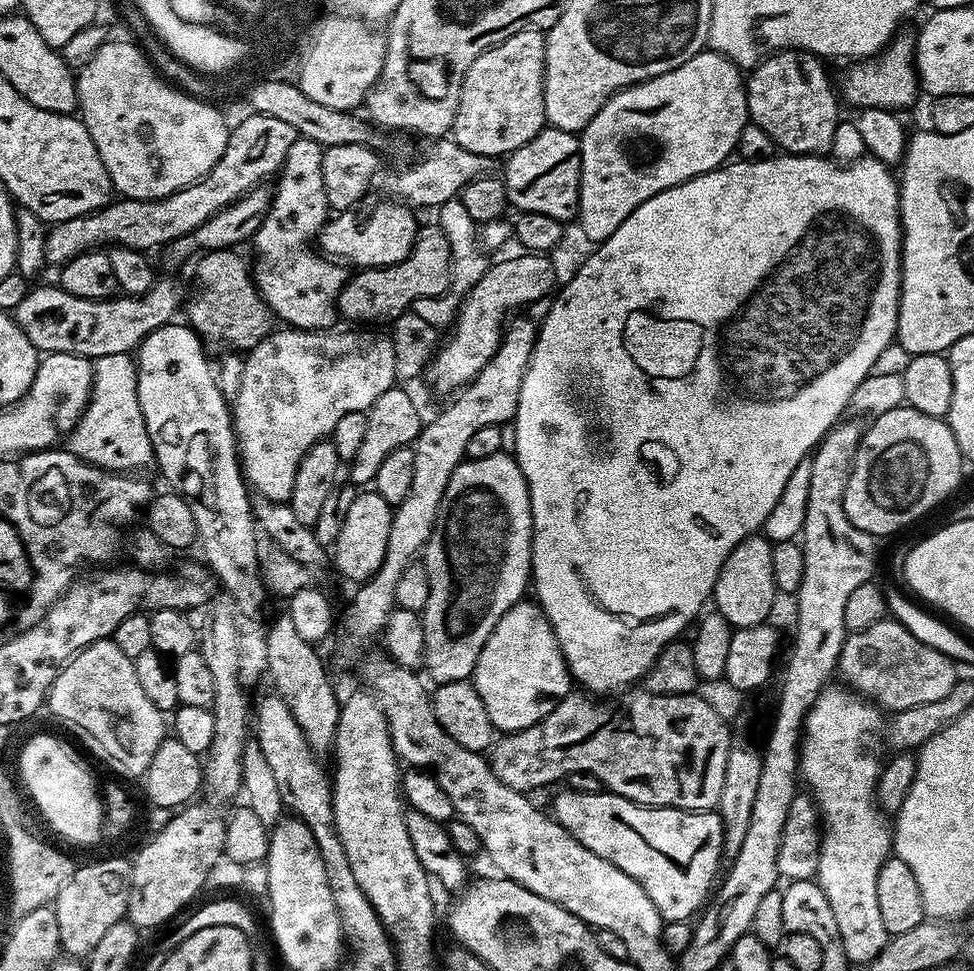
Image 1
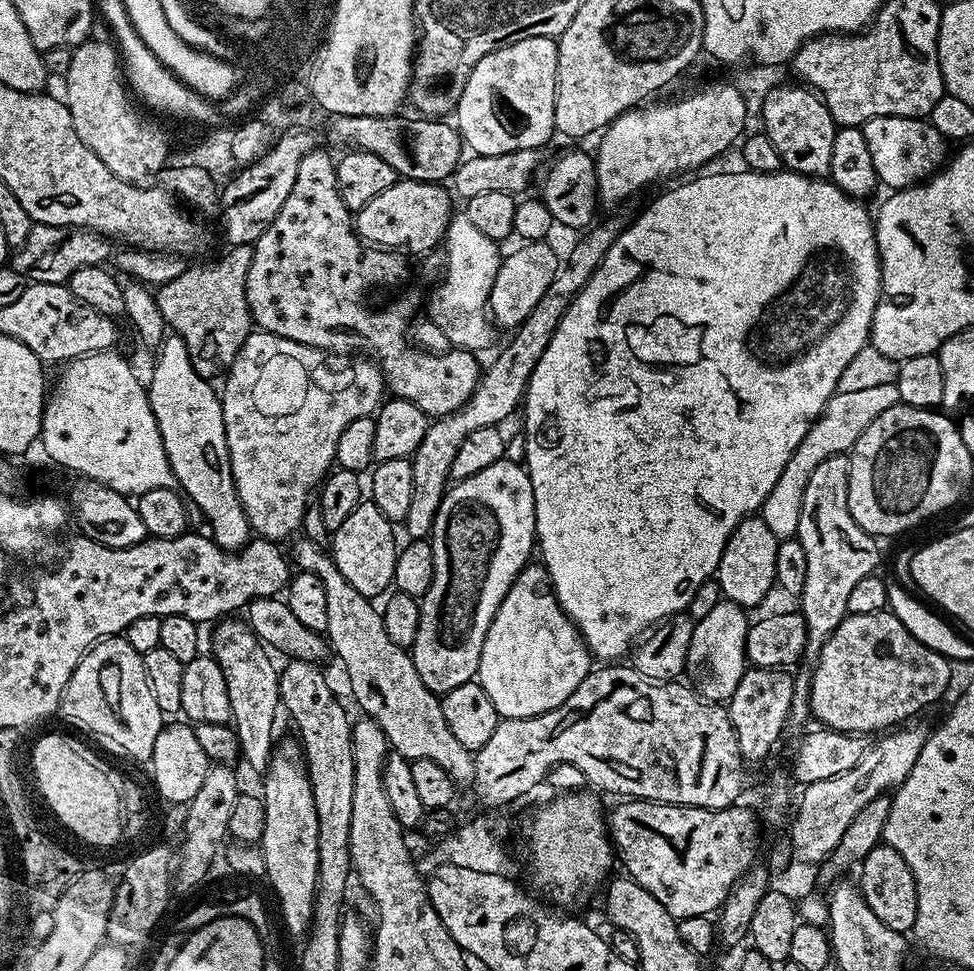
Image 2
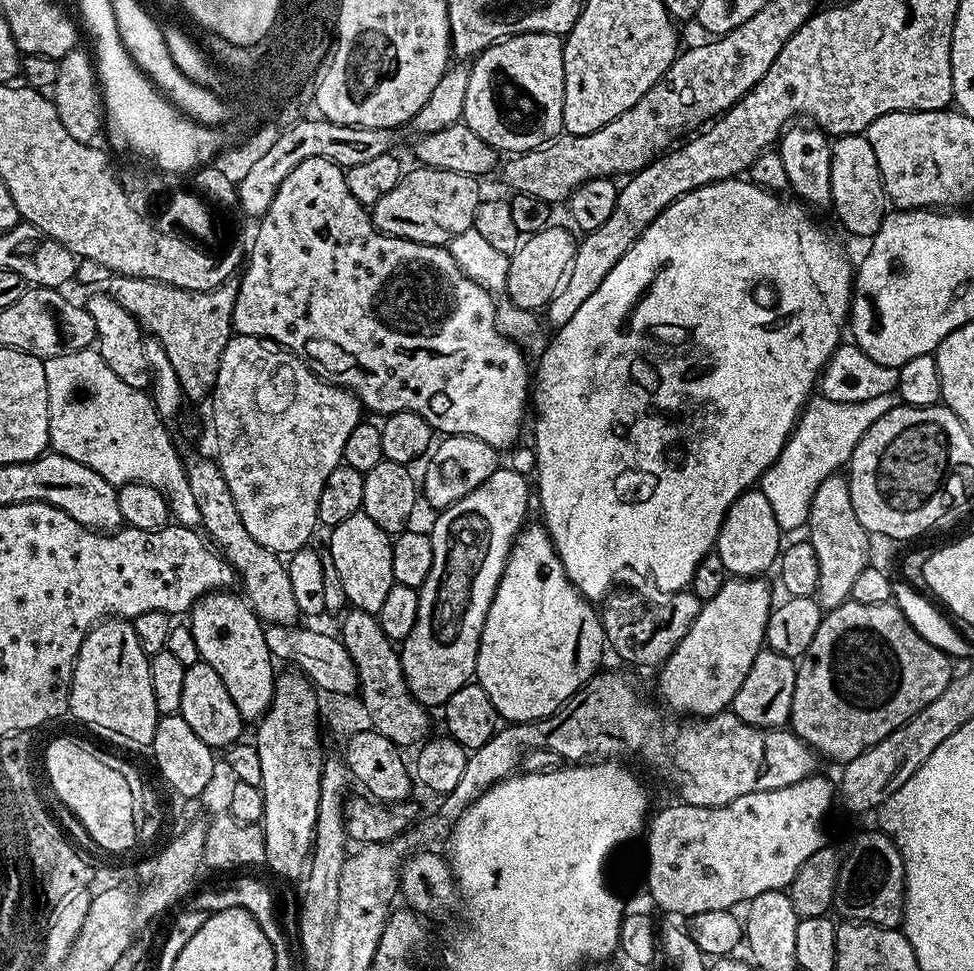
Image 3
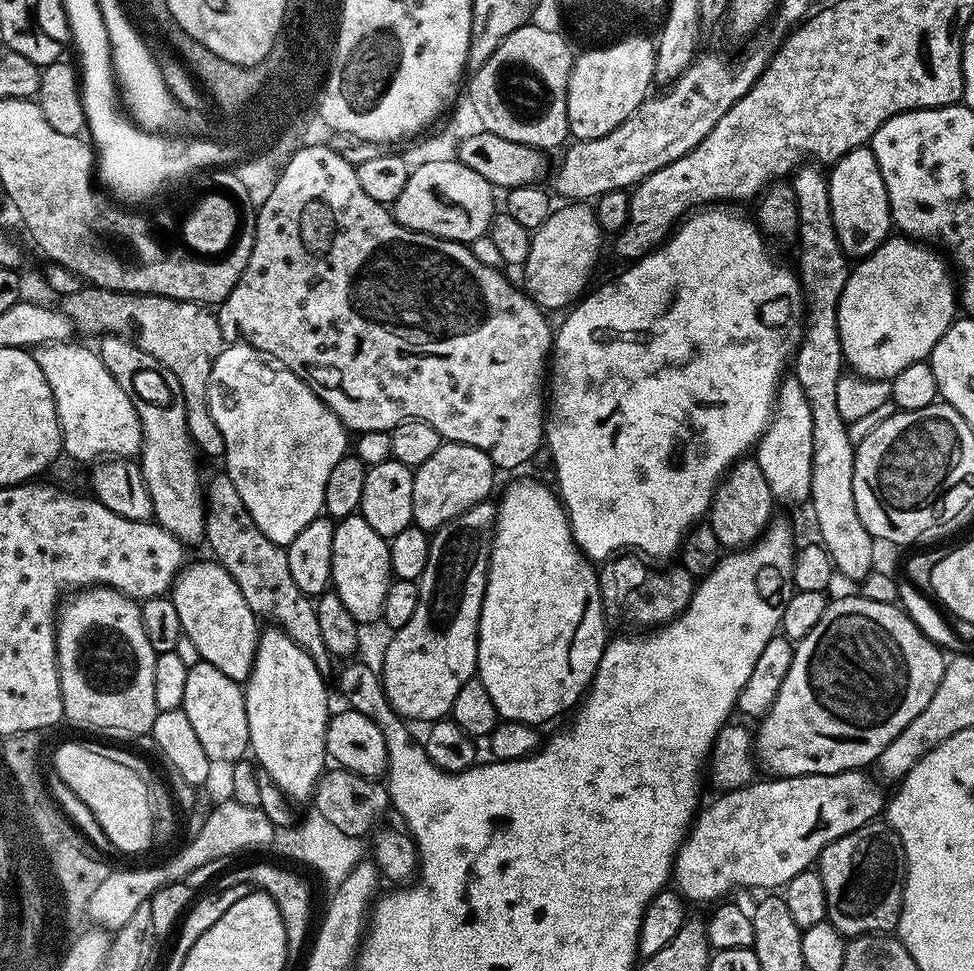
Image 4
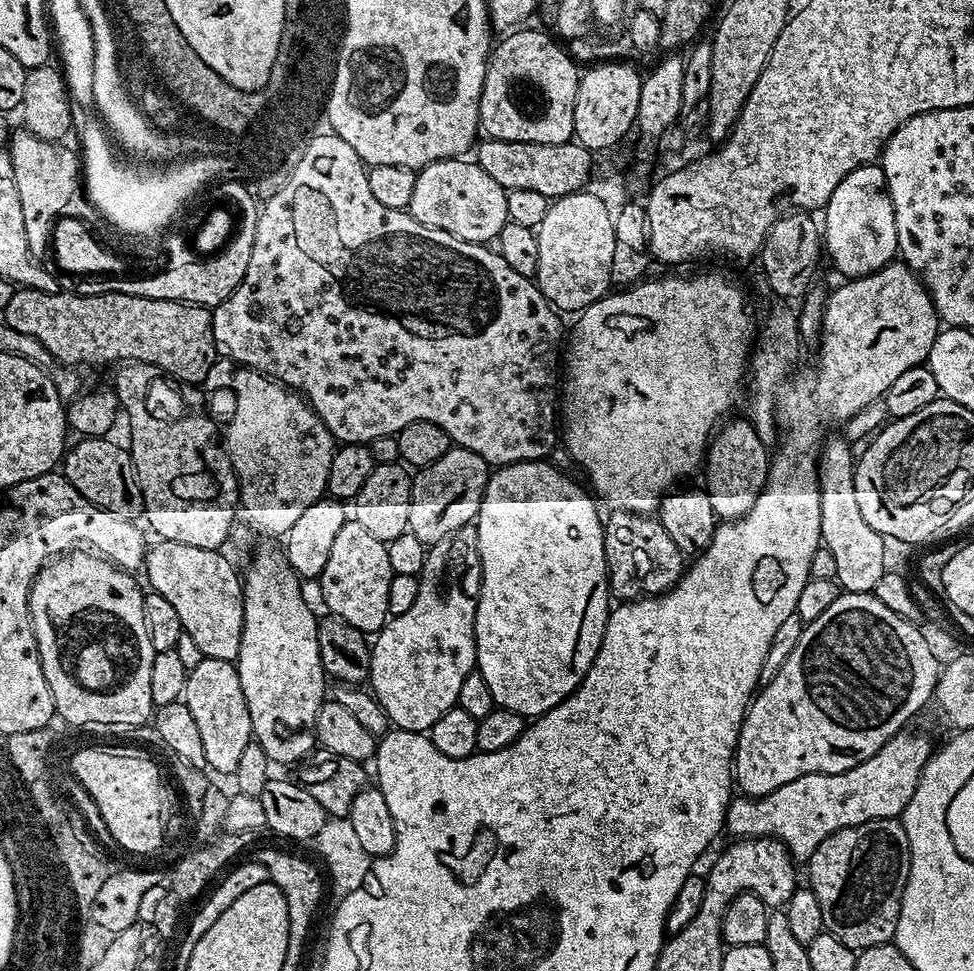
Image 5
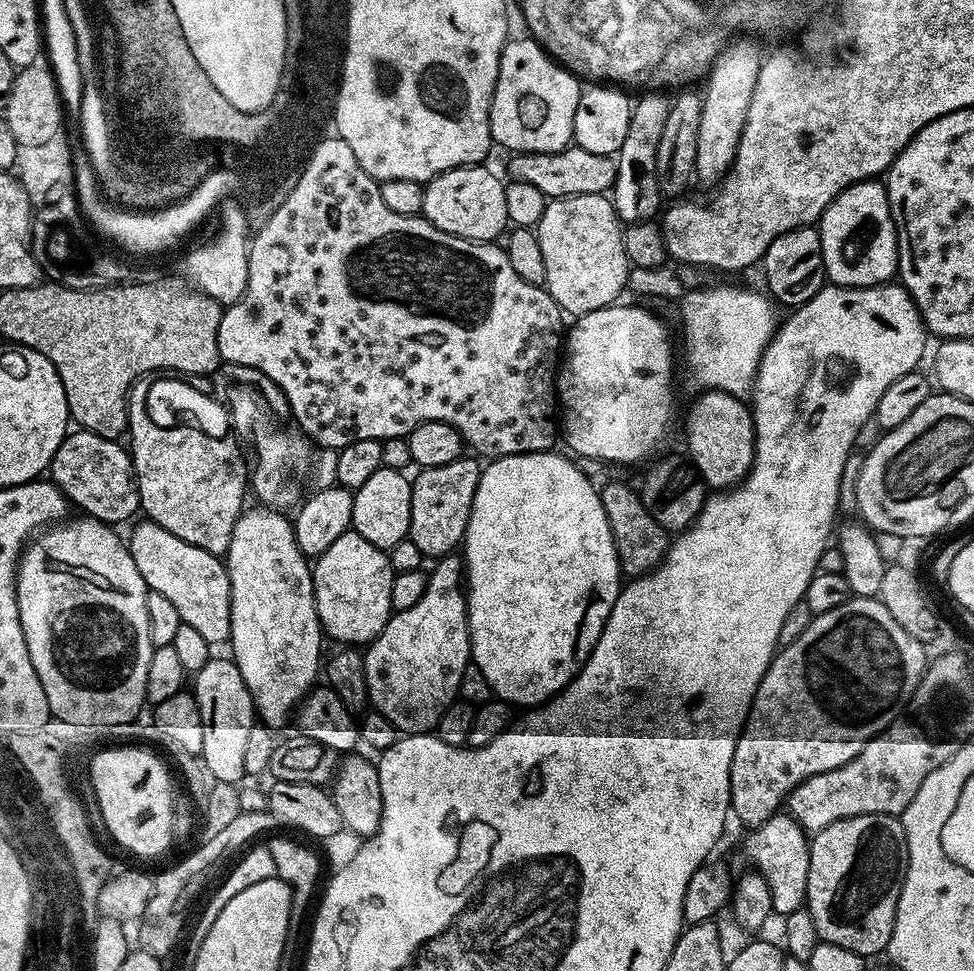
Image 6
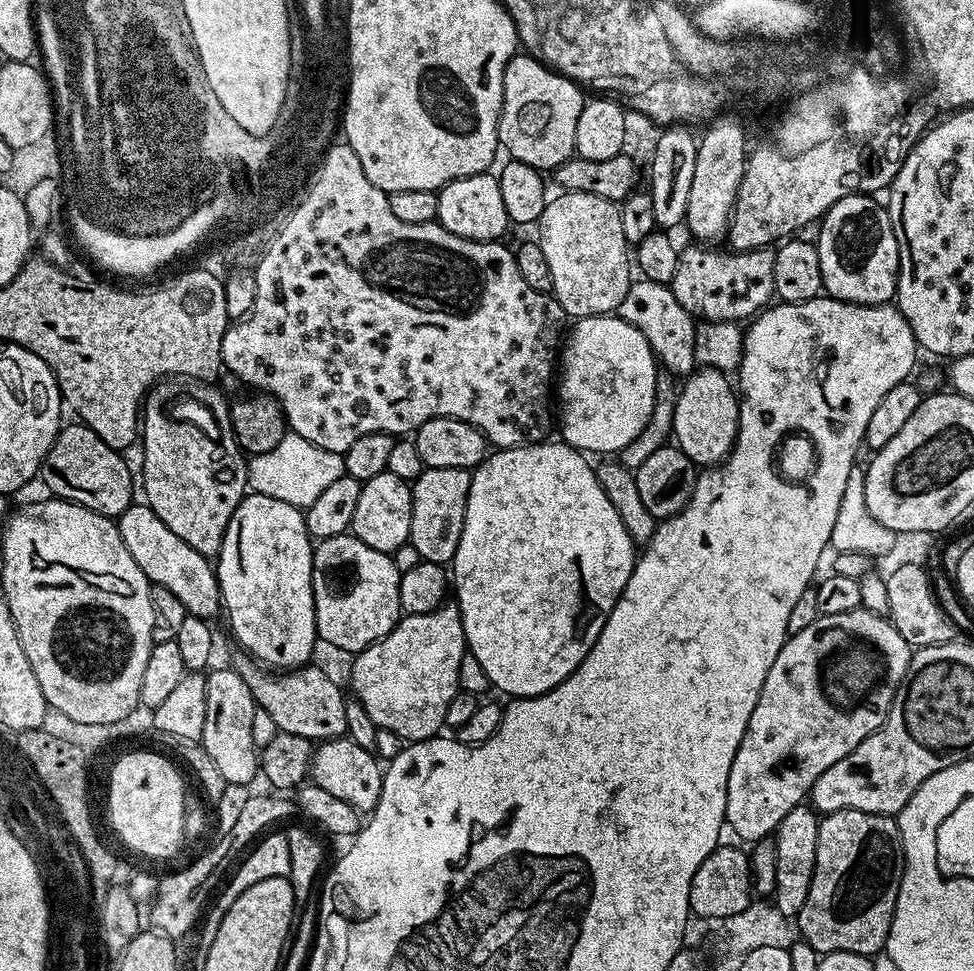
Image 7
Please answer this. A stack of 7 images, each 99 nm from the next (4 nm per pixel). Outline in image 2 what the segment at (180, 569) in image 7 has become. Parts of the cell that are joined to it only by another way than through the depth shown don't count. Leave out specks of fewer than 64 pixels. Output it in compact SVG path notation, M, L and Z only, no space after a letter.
M224 618L215 625L212 632L211 655L216 657L218 666L222 666L222 674L226 678L226 694L230 694L230 710L232 718L231 727L236 730L236 741L240 743L240 756L257 774L267 771L269 762L272 760L274 743L272 744L272 731L276 728L276 711L281 711L280 702L280 673L277 665L272 665L273 657L269 649L260 643L260 640L247 623L240 618Z

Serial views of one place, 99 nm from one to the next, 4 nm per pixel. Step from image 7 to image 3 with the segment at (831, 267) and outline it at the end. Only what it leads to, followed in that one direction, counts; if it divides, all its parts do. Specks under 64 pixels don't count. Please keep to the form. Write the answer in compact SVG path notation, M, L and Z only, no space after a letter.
M863 133L835 137L831 145L833 211L850 233L871 238L881 228L881 223L888 212L888 199L874 148L870 146L867 135Z

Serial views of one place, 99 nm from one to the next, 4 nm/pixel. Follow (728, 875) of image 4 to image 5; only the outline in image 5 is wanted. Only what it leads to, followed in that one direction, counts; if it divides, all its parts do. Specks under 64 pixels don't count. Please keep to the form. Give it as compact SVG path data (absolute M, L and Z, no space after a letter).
M908 731L897 732L878 754L850 770L842 770L842 774L806 774L765 796L733 799L724 819L727 831L732 831L736 838L771 836L783 842L793 861L806 862L814 850L838 830L871 820L903 817L910 798L914 798L922 770L934 751L930 737Z

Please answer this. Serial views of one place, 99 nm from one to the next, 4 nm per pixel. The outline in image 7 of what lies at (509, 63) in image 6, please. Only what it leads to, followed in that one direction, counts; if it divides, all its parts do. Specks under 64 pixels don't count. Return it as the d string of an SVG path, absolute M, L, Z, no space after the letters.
M517 54L504 71L504 101L500 111L500 148L508 151L511 159L526 162L541 170L554 170L576 156L576 135L578 134L578 114L582 114L586 96L581 85L575 80L547 68L534 57Z

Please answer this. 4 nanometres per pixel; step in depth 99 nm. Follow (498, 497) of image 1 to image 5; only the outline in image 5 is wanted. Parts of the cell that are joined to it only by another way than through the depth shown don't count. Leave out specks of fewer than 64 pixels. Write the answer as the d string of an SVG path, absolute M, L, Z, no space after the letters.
M469 526L459 528L454 534L442 538L442 542L428 548L428 557L418 577L418 599L414 606L406 610L406 614L391 617L388 623L375 633L371 641L372 657L370 658L370 692L384 707L391 723L407 732L427 733L428 729L446 714L446 710L456 707L458 690L462 690L462 682L476 668L476 602L473 593L464 589L464 579L468 571L478 564L476 555L476 529Z

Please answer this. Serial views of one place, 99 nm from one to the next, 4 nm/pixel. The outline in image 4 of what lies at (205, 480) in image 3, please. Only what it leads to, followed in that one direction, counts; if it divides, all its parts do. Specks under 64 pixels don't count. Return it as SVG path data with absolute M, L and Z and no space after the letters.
M218 472L205 483L205 543L209 544L211 555L234 578L242 592L246 604L261 619L268 619L283 629L300 648L306 650L318 672L324 679L329 679L334 658L326 650L319 625L315 603L311 597L302 594L291 577L287 549L266 538L262 530L250 517L250 512L243 505L234 482L225 472Z

